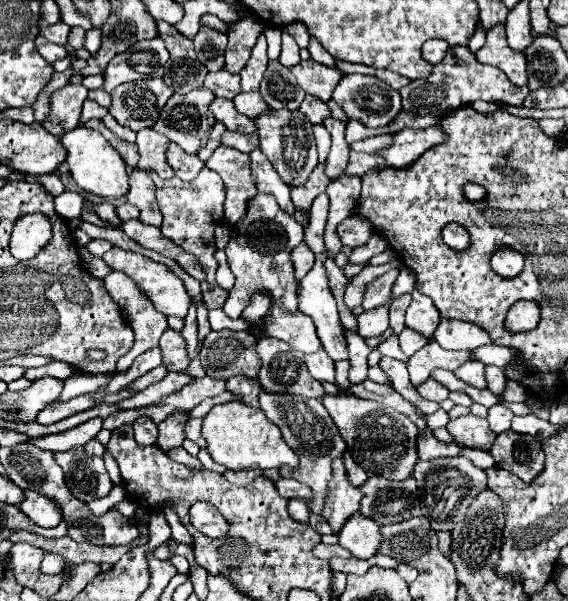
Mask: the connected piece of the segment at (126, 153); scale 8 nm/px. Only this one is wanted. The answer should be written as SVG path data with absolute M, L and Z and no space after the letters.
M89 119L89 121L85 123L85 127L97 129L97 131L121 153L121 157L127 161L127 167L129 167L129 169L135 169L135 165L137 165L137 147L135 147L135 145L119 139L119 137L117 137L115 133L111 133L111 131L103 125L103 121L99 121L99 119Z

